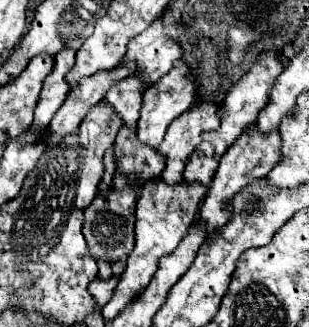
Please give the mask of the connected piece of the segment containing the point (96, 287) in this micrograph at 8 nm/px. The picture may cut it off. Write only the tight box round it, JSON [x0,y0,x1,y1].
[89,279,117,305]

